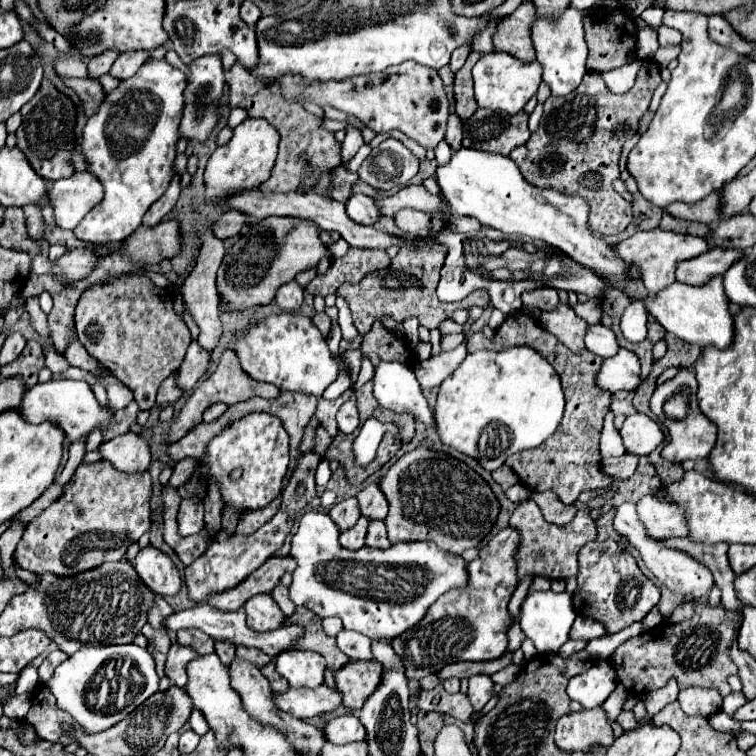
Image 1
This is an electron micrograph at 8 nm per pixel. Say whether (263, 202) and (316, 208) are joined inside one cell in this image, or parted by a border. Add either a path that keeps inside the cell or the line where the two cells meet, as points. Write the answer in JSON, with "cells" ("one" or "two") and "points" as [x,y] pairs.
{"cells":"one","points":[[290,201]]}

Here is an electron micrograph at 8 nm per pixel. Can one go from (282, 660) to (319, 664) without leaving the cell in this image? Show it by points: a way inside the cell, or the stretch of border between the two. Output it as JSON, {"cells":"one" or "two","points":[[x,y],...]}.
{"cells":"one","points":[[301,671]]}

